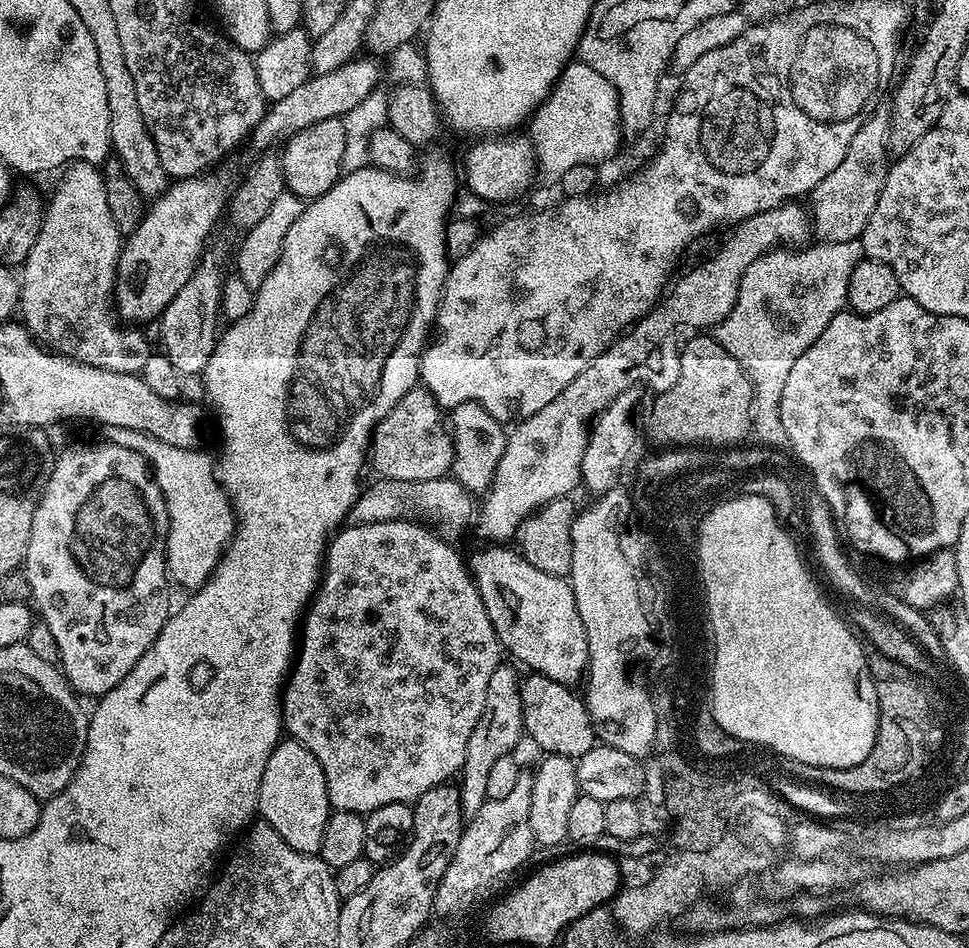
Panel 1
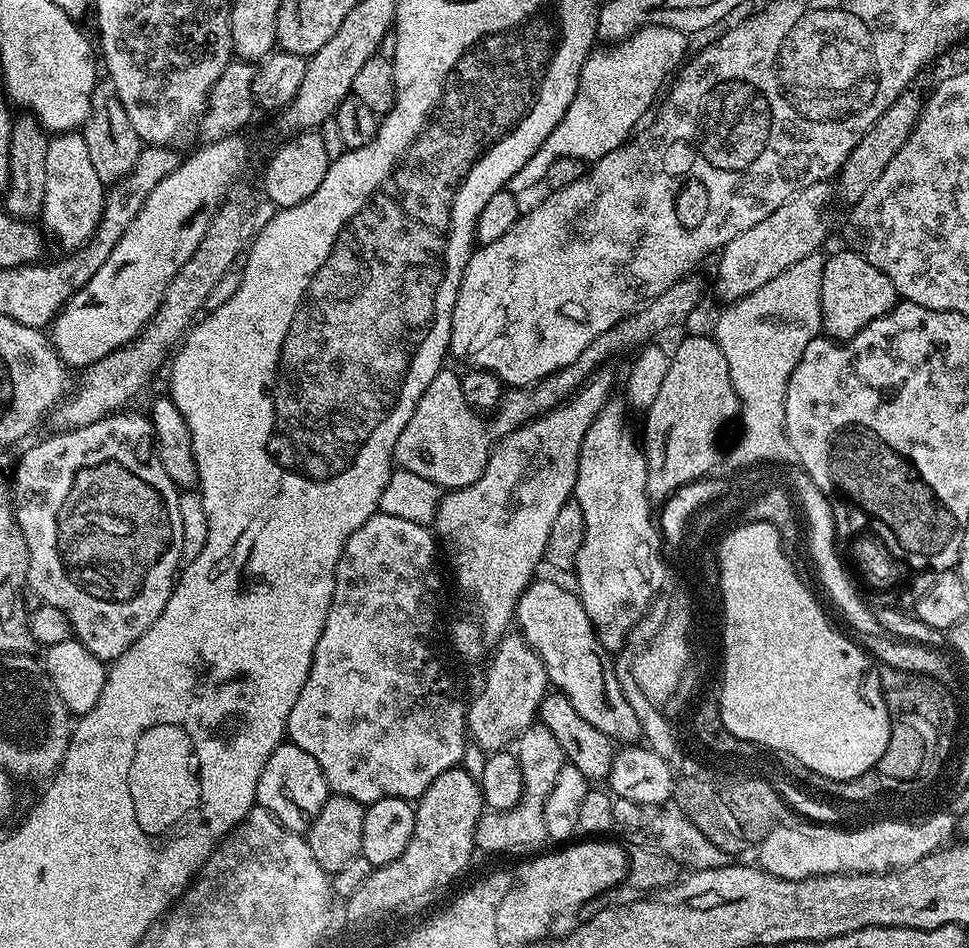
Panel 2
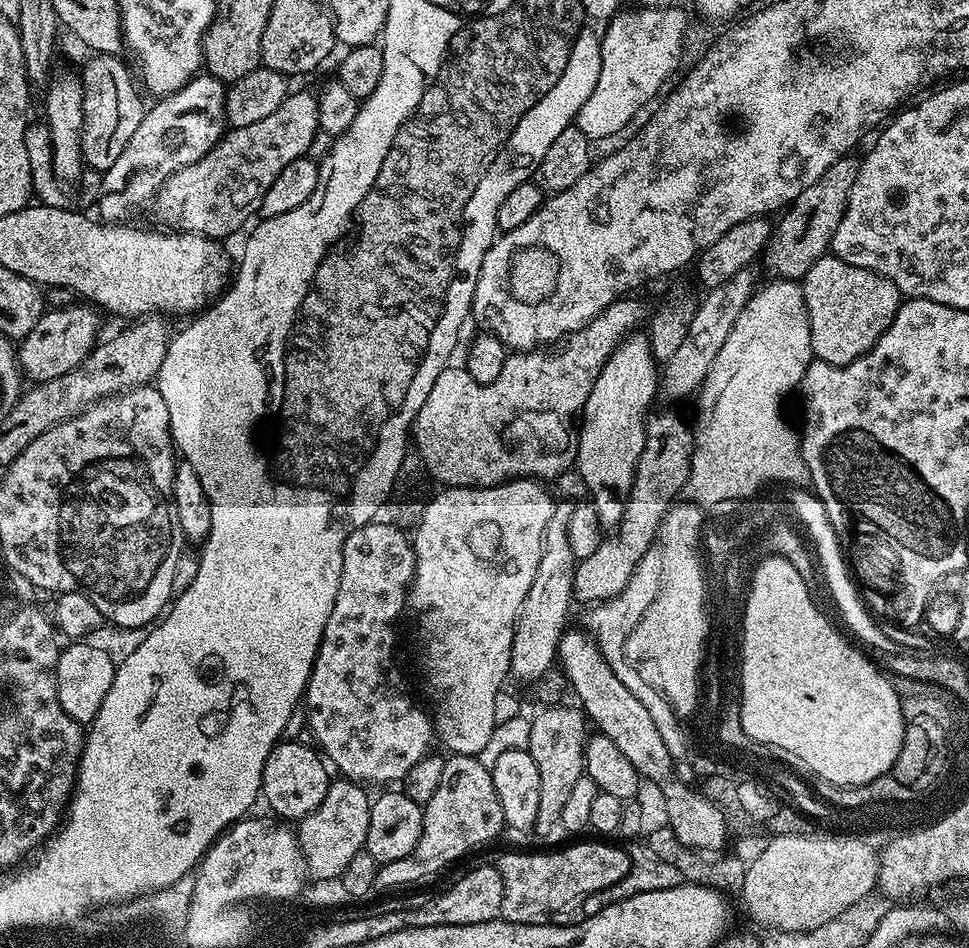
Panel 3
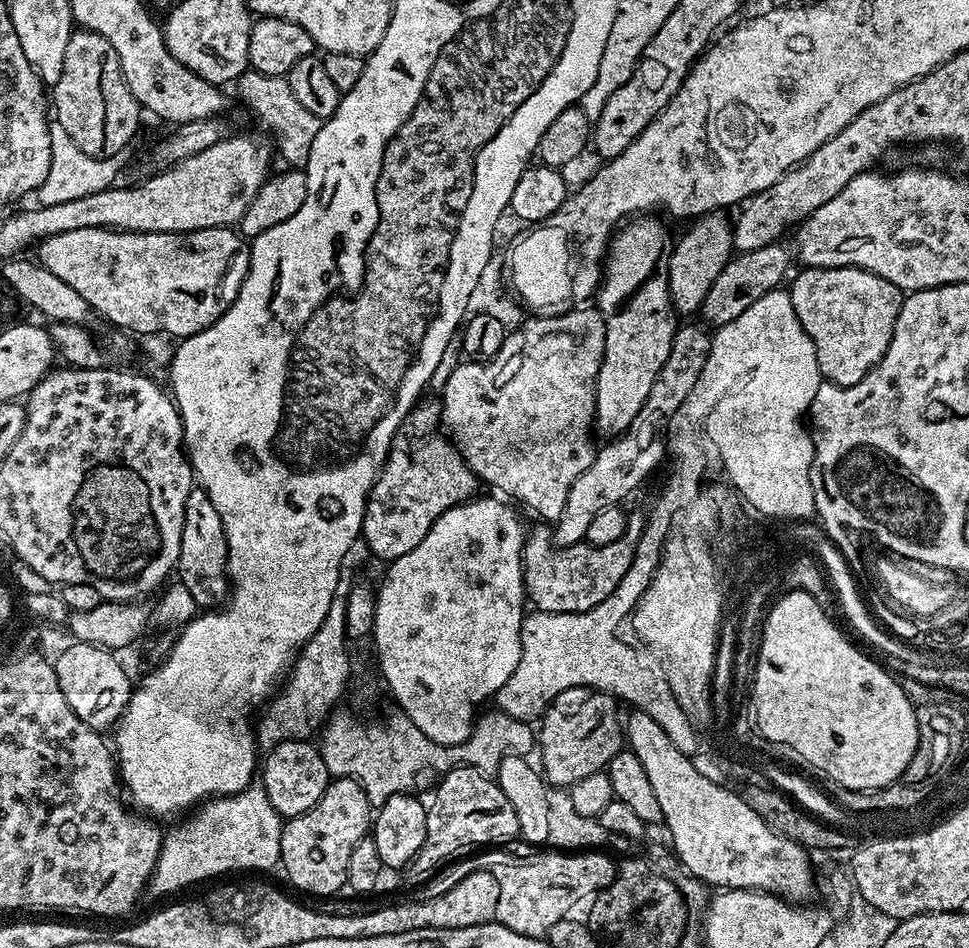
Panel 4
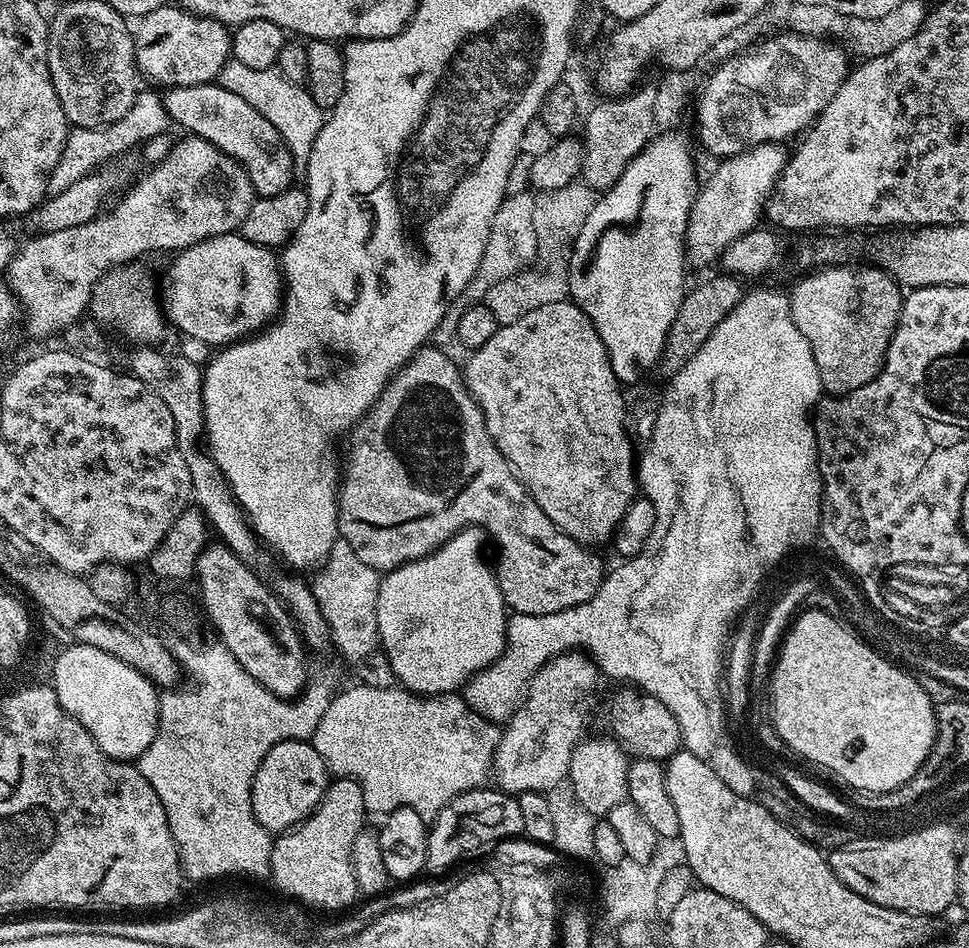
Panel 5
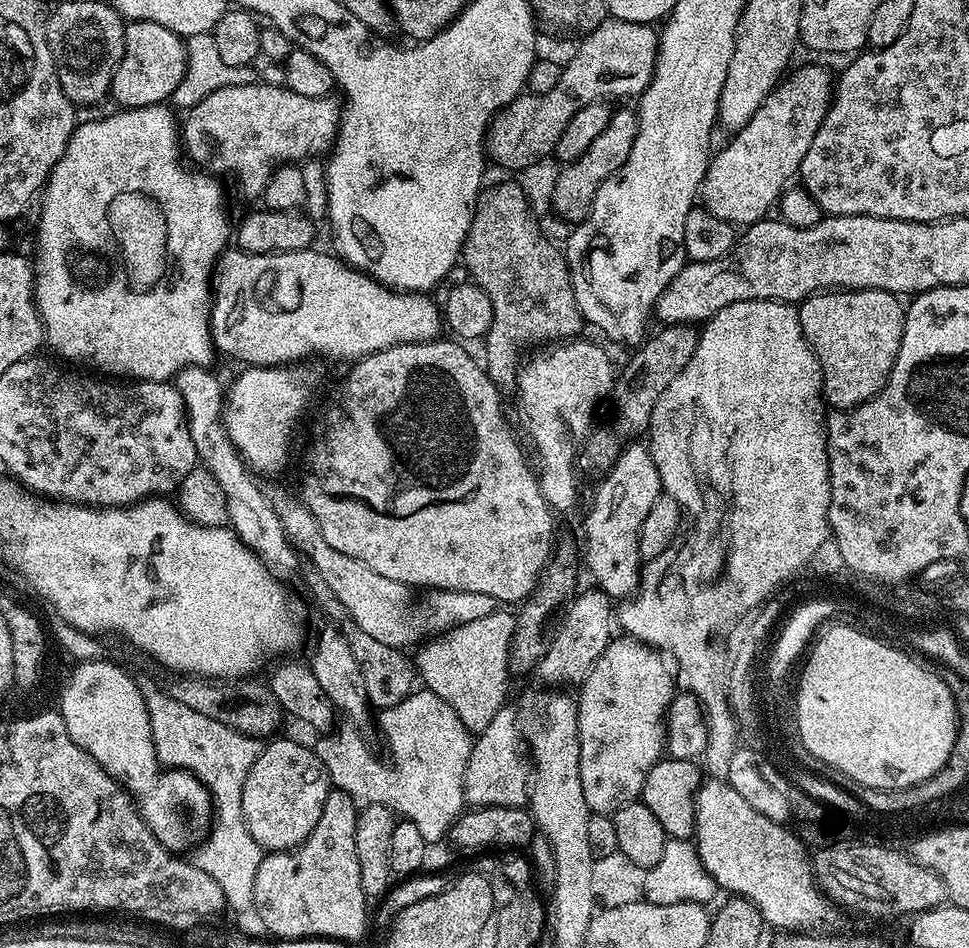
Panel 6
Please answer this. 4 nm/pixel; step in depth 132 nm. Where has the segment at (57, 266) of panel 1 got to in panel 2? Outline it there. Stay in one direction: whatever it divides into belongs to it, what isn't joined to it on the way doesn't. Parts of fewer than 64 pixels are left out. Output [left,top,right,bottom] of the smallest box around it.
[42,131,106,250]

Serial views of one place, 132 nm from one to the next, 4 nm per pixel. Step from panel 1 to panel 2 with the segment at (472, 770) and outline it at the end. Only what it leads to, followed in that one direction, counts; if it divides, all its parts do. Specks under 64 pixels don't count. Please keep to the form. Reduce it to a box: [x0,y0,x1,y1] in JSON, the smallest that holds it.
[466,631,550,754]

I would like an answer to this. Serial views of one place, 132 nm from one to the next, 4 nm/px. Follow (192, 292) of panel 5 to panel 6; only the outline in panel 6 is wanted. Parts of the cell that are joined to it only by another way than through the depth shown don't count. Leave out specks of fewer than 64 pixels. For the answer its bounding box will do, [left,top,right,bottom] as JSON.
[210,246,442,366]

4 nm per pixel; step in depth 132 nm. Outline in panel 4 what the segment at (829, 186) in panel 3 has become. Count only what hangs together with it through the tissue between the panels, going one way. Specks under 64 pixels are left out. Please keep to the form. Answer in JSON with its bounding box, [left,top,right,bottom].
[699,242,794,329]

